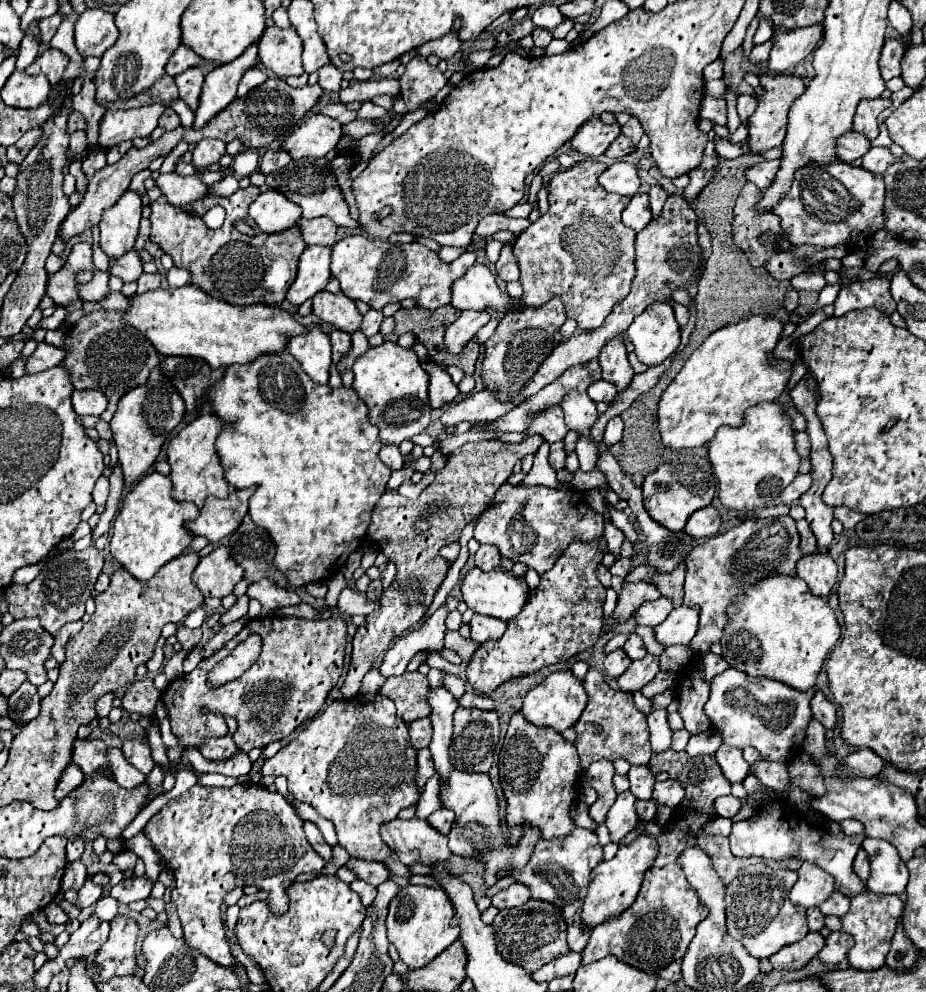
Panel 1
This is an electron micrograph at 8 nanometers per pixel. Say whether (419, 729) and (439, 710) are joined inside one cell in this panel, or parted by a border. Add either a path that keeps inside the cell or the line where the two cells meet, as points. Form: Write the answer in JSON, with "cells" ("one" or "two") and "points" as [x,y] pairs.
{"cells":"two","points":[[428,747],[430,745],[433,734],[432,723],[431,721],[429,721],[429,717]]}

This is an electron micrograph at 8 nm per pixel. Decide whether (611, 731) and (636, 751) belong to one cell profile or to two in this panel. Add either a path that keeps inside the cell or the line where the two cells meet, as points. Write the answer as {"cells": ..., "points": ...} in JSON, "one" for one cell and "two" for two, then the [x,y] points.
{"cells":"one","points":[[619,749]]}

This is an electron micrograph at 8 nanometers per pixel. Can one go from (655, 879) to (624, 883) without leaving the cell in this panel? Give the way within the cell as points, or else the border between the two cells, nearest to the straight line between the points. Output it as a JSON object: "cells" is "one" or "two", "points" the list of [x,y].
{"cells":"two","points":[[591,929],[607,922],[610,918],[617,918],[630,908],[638,897],[645,873],[653,867]]}

